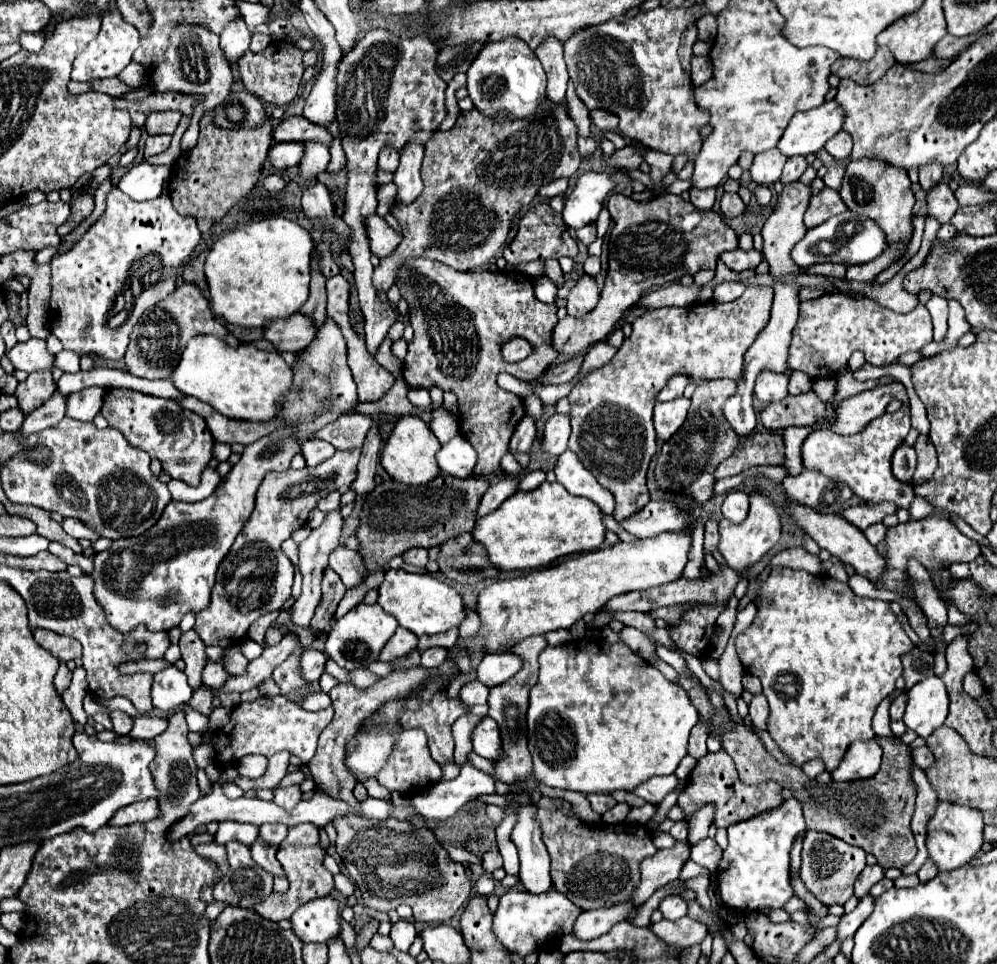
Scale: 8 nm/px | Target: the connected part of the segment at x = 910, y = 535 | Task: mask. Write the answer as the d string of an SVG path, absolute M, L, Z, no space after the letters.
M927 516L923 520L909 520L907 524L897 524L887 530L887 574L885 574L885 584L877 584L879 588L887 588L899 594L901 586L905 584L907 576L907 560L915 558L919 560L929 572L943 570L943 564L953 564L953 562L967 562L975 560L975 556L981 554L981 548L975 540L967 538L965 534L959 532L959 528L939 516Z

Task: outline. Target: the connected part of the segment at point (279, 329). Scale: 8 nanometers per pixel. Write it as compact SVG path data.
M295 312L295 316L289 316L287 320L275 320L275 324L267 324L263 338L271 342L279 352L297 354L313 342L315 324L311 324L307 316Z

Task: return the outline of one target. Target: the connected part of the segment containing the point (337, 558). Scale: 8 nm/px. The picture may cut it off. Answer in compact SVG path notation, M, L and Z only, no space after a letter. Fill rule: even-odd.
M339 546L331 554L329 566L339 574L339 578L343 580L343 584L347 588L355 588L355 586L363 584L363 576L367 574L367 566L361 560L361 556L355 550L349 550L345 546Z

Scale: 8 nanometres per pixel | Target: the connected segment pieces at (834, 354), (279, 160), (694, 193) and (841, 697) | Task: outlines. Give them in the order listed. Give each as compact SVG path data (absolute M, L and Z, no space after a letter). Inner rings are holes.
M831 292L817 300L807 300L807 316L801 316L797 322L787 364L791 370L801 370L813 380L829 378L847 366L849 356L857 350L863 352L866 362L886 366L909 350L921 350L931 340L933 324L925 306L918 305L909 314L897 314L877 304L873 298ZM809 308L817 308L817 312L809 312Z
M277 142L271 152L269 152L269 160L273 168L291 168L297 166L301 162L305 154L305 144L303 142Z
M691 188L689 190L691 194L691 204L695 208L703 208L703 210L709 210L715 202L715 188L705 188L705 190L699 190L699 188Z
M775 568L761 586L761 606L753 624L737 636L737 652L743 668L757 676L769 702L767 732L779 744L793 764L821 758L827 772L833 772L849 744L855 740L871 740L875 732L871 720L883 698L895 690L895 682L903 672L901 656L909 652L913 642L901 628L897 616L883 600L859 598L845 582L837 582L827 574L813 576L805 570Z

